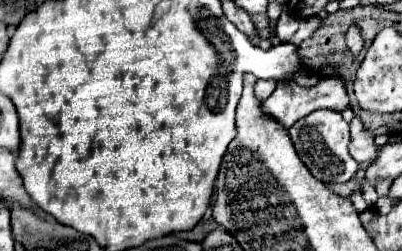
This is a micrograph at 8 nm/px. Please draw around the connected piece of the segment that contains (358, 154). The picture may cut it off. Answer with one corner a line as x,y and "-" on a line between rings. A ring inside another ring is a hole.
352,118
350,122
350,156
360,164
372,164
378,158
378,146
374,144
374,134
364,128
360,118

